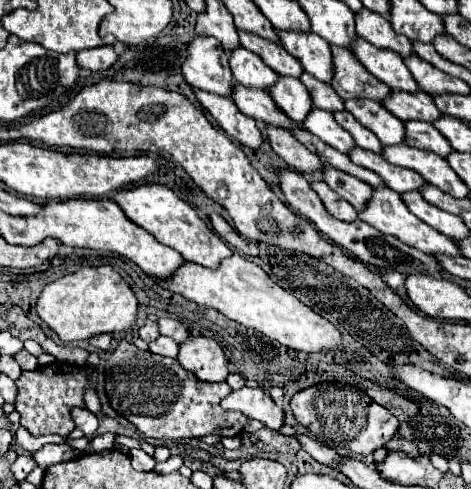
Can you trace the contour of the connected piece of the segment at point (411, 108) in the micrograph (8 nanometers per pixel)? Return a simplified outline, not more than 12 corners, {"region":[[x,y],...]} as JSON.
{"region":[[391,92],[383,106],[399,120],[435,122],[443,114],[427,92]]}

